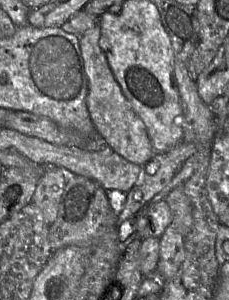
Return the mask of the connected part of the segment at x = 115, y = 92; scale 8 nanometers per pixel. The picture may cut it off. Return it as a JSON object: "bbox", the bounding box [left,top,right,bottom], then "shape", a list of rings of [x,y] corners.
{"bbox":[78,23,155,165],"shape":[[[96,23],[78,37],[84,69],[88,78],[86,103],[95,128],[112,150],[132,163],[143,165],[154,156],[155,150],[148,137],[144,123],[124,96],[110,69],[107,57],[99,46],[100,26]]]}

